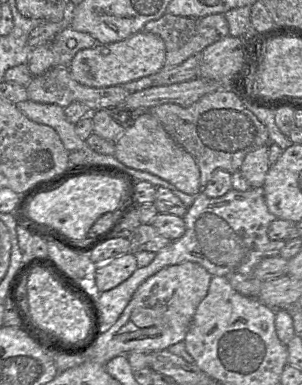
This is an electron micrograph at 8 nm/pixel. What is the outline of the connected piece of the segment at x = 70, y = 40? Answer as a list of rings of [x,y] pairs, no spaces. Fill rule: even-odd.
[[[66,27],[50,43],[55,66],[68,68],[79,50],[94,47],[96,44],[96,39],[90,34]]]

